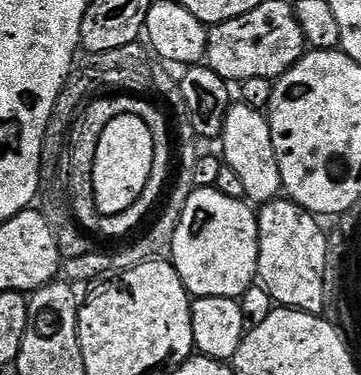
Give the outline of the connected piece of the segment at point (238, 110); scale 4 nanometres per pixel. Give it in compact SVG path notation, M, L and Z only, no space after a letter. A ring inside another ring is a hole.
M241 102L231 103L222 127L220 145L225 167L236 170L240 183L244 185L246 200L261 206L269 200L279 199L283 191L280 166L276 162L276 150L272 146L270 121L259 109L250 108Z

